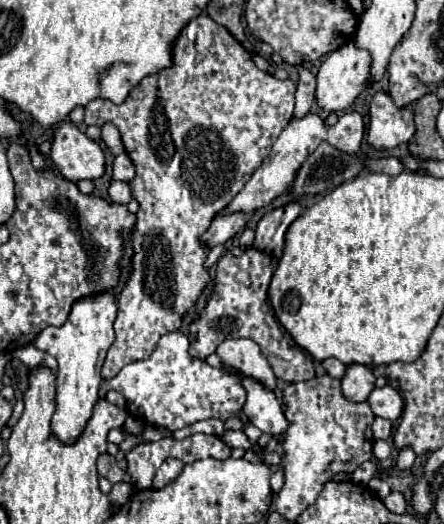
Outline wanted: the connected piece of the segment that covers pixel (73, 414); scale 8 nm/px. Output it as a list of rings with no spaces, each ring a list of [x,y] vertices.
[[[111,292],[93,296],[93,298],[83,298],[75,302],[67,322],[61,328],[49,326],[35,340],[35,348],[45,350],[47,354],[55,356],[59,362],[51,432],[63,444],[73,444],[81,436],[99,400],[99,386],[103,380],[101,366],[109,346],[115,340],[115,332],[113,332],[115,316],[117,316],[117,304]]]

